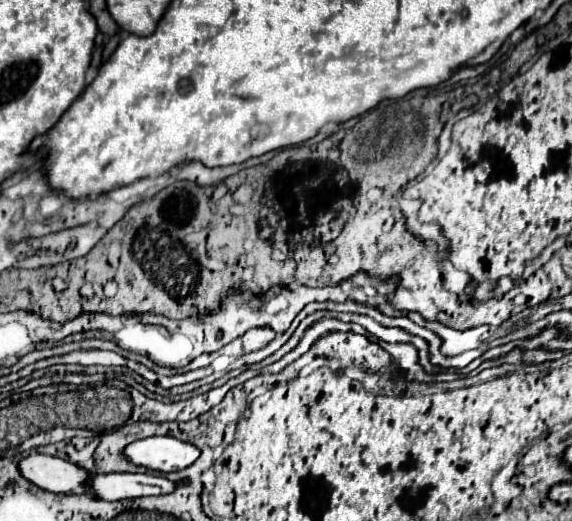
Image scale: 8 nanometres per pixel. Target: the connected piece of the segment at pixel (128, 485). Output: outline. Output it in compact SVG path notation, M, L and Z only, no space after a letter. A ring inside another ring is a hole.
M107 474L93 476L91 492L103 500L129 500L139 496L159 496L171 494L175 490L175 482L165 476L153 474Z

